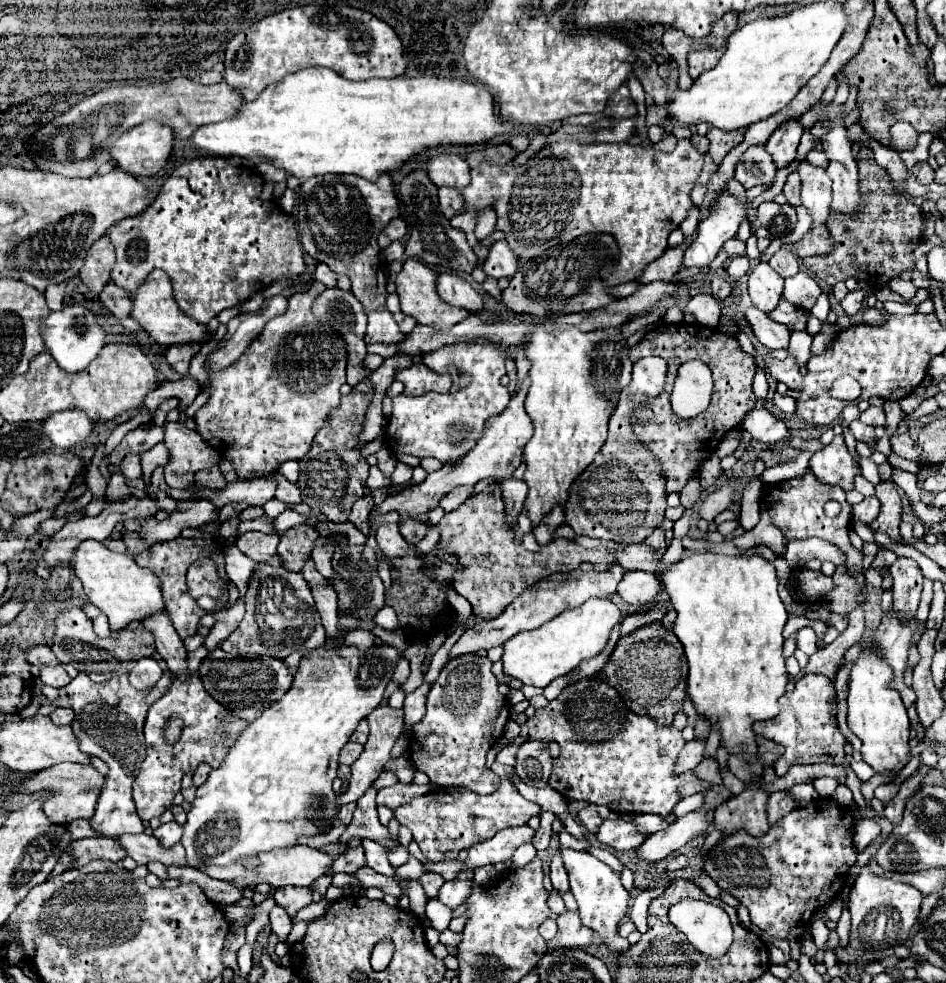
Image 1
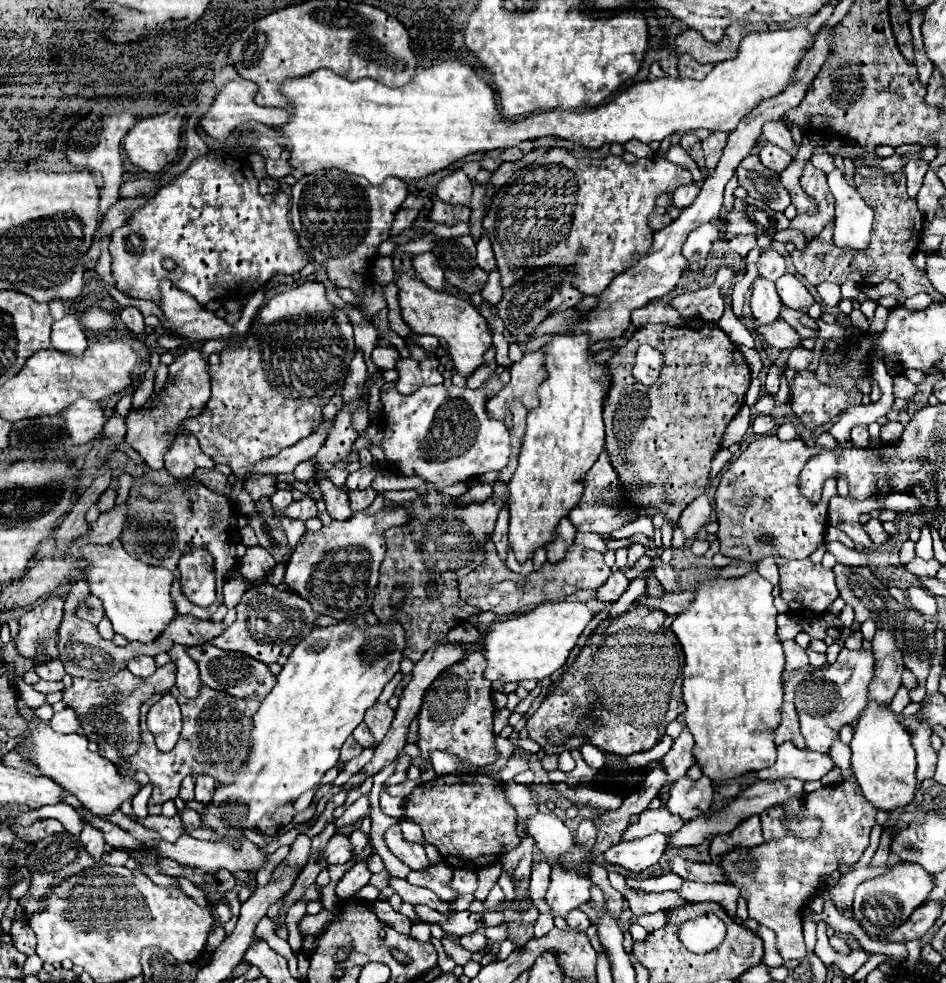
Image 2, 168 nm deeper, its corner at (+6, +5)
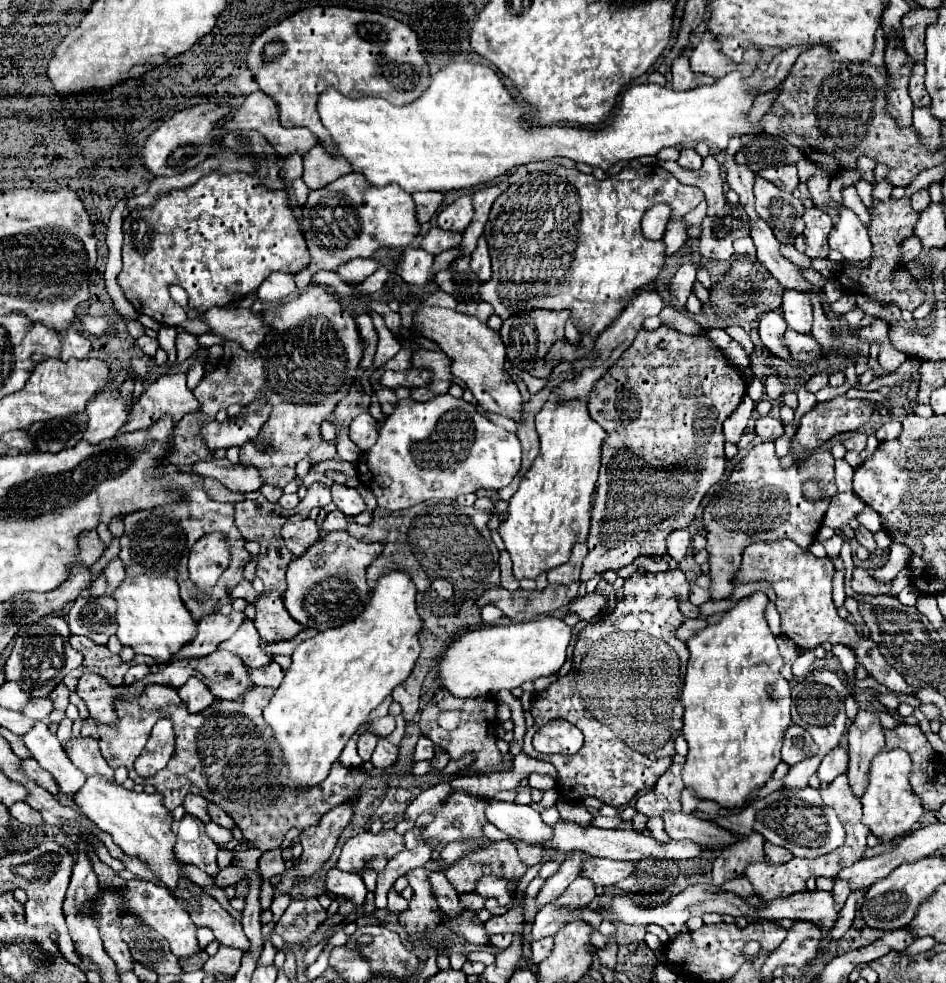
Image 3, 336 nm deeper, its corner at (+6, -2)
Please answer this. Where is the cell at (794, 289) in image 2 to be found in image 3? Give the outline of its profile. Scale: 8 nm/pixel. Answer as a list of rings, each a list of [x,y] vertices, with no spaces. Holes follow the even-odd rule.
[[[785,290],[783,292],[783,318],[789,328],[801,334],[809,334],[811,330],[811,296],[807,292],[797,290]]]

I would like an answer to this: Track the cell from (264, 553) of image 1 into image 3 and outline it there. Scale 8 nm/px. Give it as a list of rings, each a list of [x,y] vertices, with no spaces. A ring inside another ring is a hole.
[[[279,590],[261,592],[255,600],[255,628],[265,642],[291,640],[303,630],[303,626],[285,612],[283,594]]]

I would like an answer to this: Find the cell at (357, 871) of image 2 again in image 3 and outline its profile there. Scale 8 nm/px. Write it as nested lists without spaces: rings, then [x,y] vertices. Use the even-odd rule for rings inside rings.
[[[331,868],[327,872],[327,880],[325,880],[325,888],[335,894],[337,898],[345,898],[353,904],[365,904],[365,896],[367,896],[367,888],[365,882],[359,874],[351,874],[351,872],[341,872],[339,868]]]

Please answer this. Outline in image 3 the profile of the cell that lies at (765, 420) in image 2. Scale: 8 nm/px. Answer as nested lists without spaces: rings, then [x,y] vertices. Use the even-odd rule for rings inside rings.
[[[771,416],[757,418],[757,422],[755,422],[755,434],[761,440],[771,440],[773,442],[773,440],[777,440],[783,434],[783,424],[781,424],[781,420],[771,418]]]

